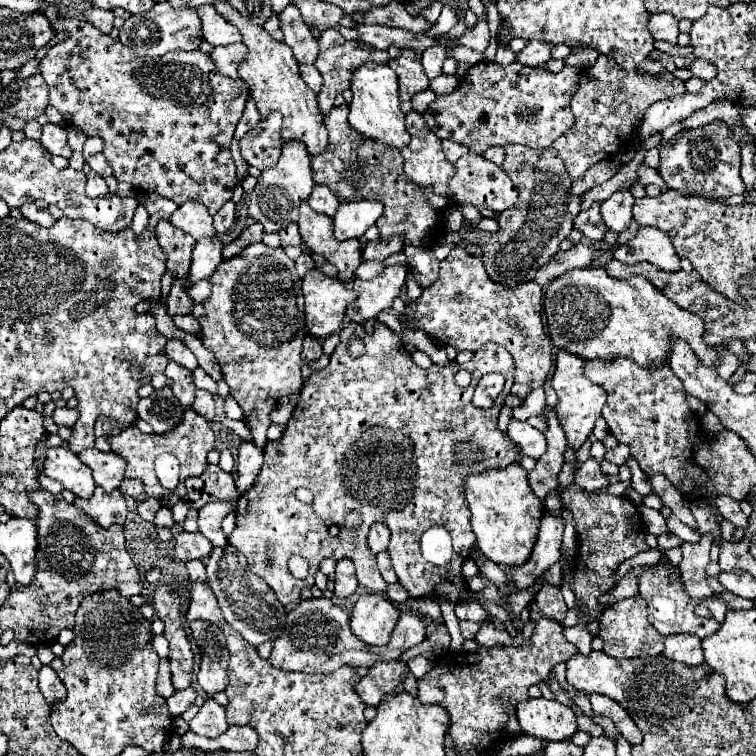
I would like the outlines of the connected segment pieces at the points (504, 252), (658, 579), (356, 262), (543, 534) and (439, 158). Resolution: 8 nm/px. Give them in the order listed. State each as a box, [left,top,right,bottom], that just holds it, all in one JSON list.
[[470,144,580,286],[638,562,720,638],[298,202,360,280],[510,510,566,588],[402,112,454,194]]

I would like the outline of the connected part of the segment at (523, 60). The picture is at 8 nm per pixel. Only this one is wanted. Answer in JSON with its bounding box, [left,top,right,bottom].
[516,40,554,66]

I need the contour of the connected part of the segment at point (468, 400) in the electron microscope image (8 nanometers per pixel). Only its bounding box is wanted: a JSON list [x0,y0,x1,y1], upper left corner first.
[228,322,520,604]

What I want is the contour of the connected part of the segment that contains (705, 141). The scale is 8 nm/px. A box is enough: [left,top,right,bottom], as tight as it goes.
[658,122,746,198]

